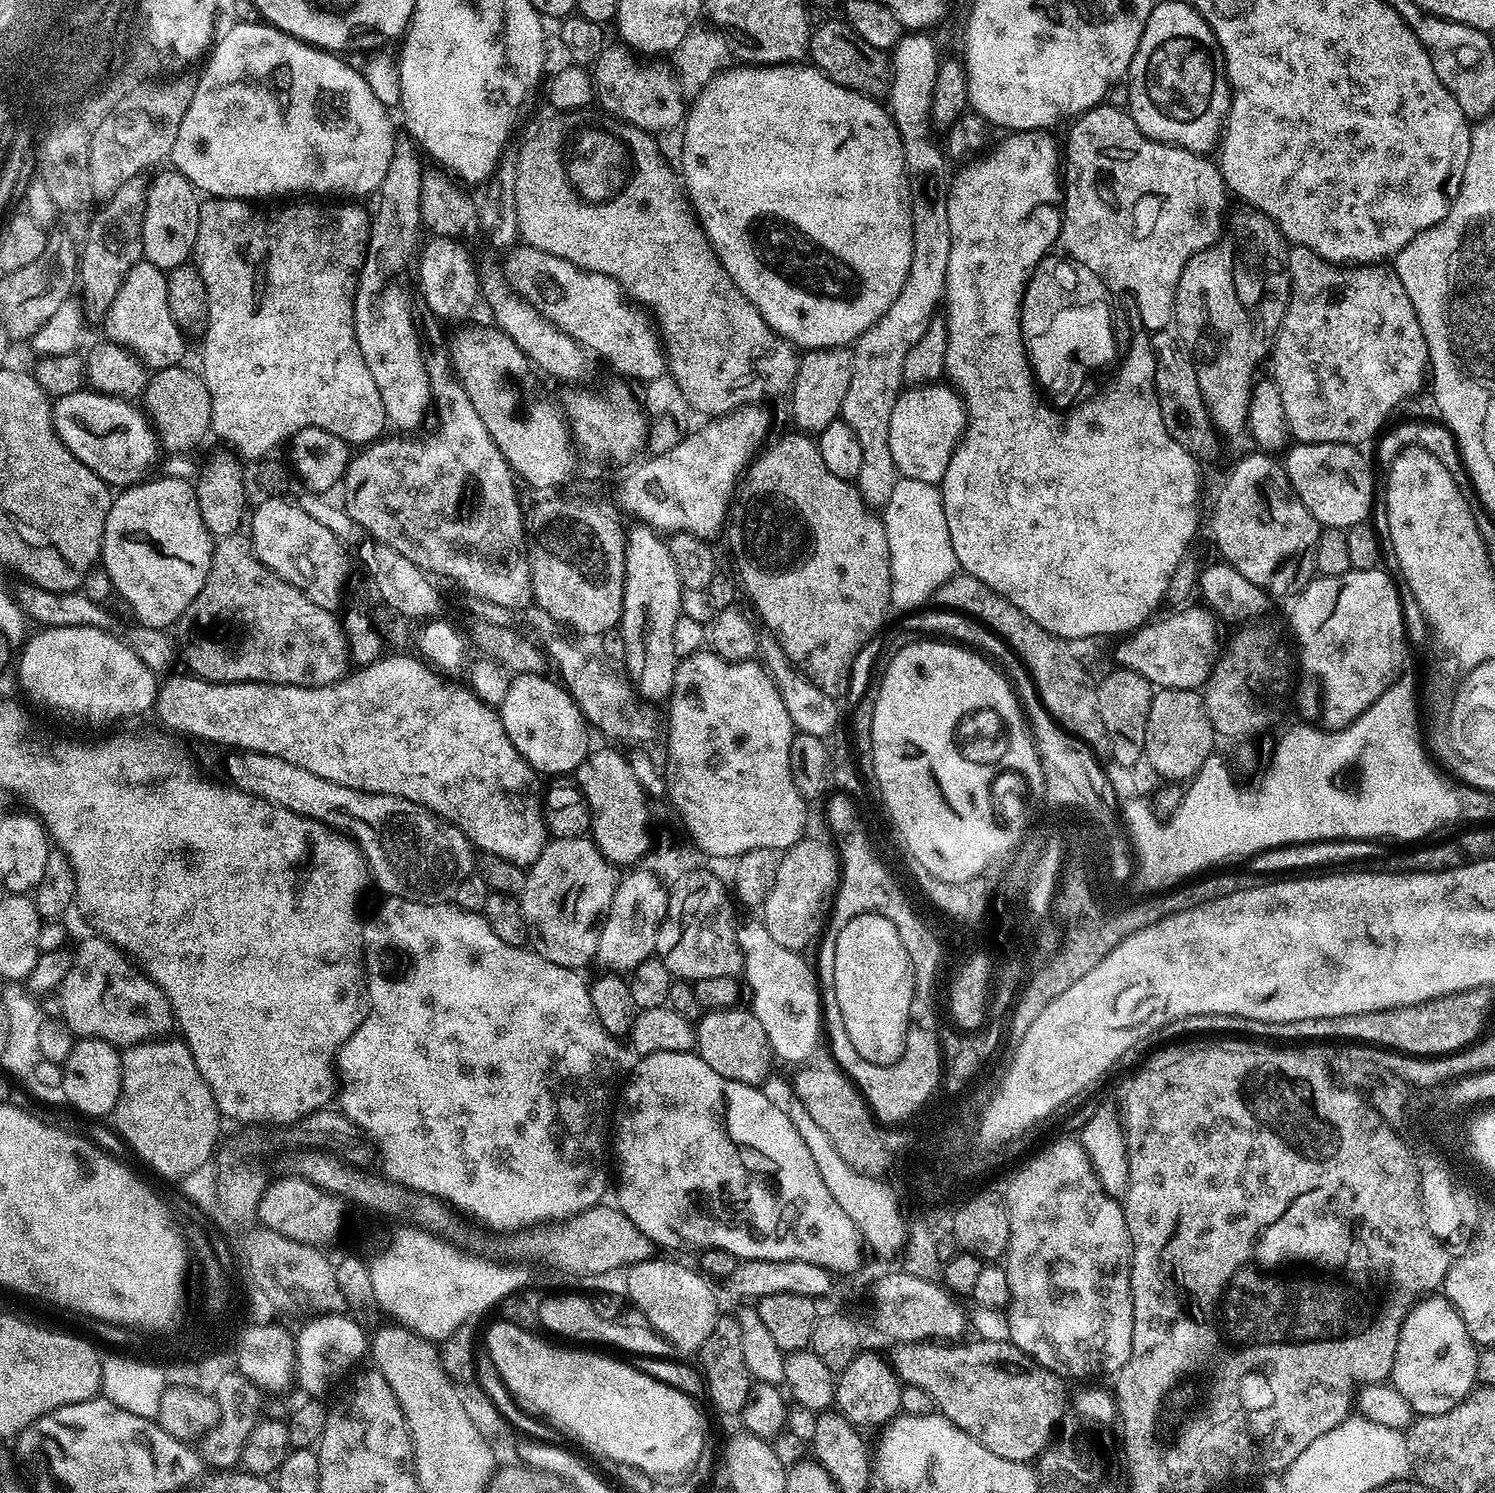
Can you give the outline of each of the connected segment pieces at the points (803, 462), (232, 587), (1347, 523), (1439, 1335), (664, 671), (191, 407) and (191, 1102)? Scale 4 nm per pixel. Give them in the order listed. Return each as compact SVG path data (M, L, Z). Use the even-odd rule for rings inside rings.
M799 430L793 431L793 433L793 436L782 437L774 448L770 449L771 447L769 447L747 469L730 509L730 519L726 524L726 536L728 532L728 540L732 544L744 540L744 545L740 548L740 557L736 560L736 568L740 571L738 580L742 585L743 595L745 592L752 599L753 606L756 607L755 615L759 617L762 624L762 619L764 619L765 626L770 630L768 632L775 637L777 643L785 651L786 658L797 671L828 696L841 698L848 692L848 683L852 680L852 667L855 666L864 644L870 643L875 638L876 631L883 626L884 619L887 618L888 612L890 613L892 602L890 546L886 542L883 519L865 503L859 487L853 481L838 478L835 474L830 474L830 470L826 470L826 462L822 462L822 454L811 435Z
M244 534L222 536L215 541L206 582L194 602L180 615L179 628L178 646L182 660L188 663L187 671L215 684L241 684L252 680L255 684L321 688L338 683L350 671L348 637L344 635L343 623L267 568L253 552L251 539Z
M1293 443L1287 449L1286 471L1292 489L1302 498L1302 506L1314 514L1314 518L1325 528L1343 528L1345 530L1356 524L1365 523L1372 512L1372 491L1376 484L1372 481L1372 468L1368 460L1363 456L1359 447L1351 444L1301 444Z
M1429 1294L1412 1305L1400 1327L1390 1383L1406 1398L1413 1413L1421 1416L1446 1414L1477 1387L1478 1345L1468 1333L1460 1312L1440 1294Z
M635 526L636 528L628 528L626 532L626 566L624 567L624 604L630 604L630 600L636 602L636 606L640 606L640 598L648 604L648 608L652 610L664 610L664 616L654 616L654 618L664 618L664 628L654 628L654 630L640 630L642 634L642 668L638 670L638 674L626 674L632 688L637 697L645 696L648 700L667 701L672 694L674 686L674 674L676 673L676 665L678 657L674 654L674 622L678 622L678 618L682 614L682 589L680 587L680 579L678 578L678 569L674 567L674 558L670 558L670 550L667 543L653 529L647 526Z
M188 366L153 371L144 387L142 408L163 451L165 448L168 452L184 452L202 443L212 426L210 390L206 390L203 375L195 376Z
M154 1038L150 1041L144 1041L140 1044L134 1044L129 1048L123 1049L123 1052L121 1053L123 1086L120 1088L120 1096L112 1115L112 1122L114 1122L119 1134L138 1154L139 1158L144 1160L154 1171L166 1178L181 1180L183 1177L194 1172L196 1168L200 1168L202 1164L211 1159L220 1140L218 1132L220 1130L220 1123L222 1123L222 1117L220 1112L217 1110L217 1103L214 1102L213 1092L210 1090L209 1086L205 1084L205 1079L202 1078L202 1074L198 1070L197 1063L194 1062L193 1055L190 1054L187 1044L178 1038L175 1038L176 1040L168 1039L172 1038Z

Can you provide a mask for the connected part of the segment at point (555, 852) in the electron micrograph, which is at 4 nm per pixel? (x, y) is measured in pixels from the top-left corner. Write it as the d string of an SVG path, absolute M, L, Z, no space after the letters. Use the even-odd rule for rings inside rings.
M564 836L561 840L549 839L527 873L526 886L518 899L528 927L531 951L546 958L546 962L573 970L583 969L583 964L595 961L600 941L597 924L614 898L617 865L610 863L591 839Z

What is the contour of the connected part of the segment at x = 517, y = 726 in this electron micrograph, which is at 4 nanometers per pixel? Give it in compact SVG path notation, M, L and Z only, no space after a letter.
M522 673L511 677L506 698L498 706L502 726L506 726L506 734L510 738L510 742L514 742L518 754L522 754L524 761L530 767L535 768L537 773L545 774L544 772L549 772L552 776L558 775L559 772L572 774L575 773L576 767L588 757L590 725L585 720L583 713L580 712L580 708L569 689L561 683L556 682L554 684L545 678L546 676L541 673Z

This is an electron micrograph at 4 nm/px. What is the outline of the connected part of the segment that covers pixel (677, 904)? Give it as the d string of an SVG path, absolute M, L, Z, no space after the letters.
M691 870L671 885L668 912L656 935L655 955L674 978L695 982L702 978L739 977L743 973L744 955L736 937L738 919L732 913L733 901L726 884L725 888L714 873L698 870Z

